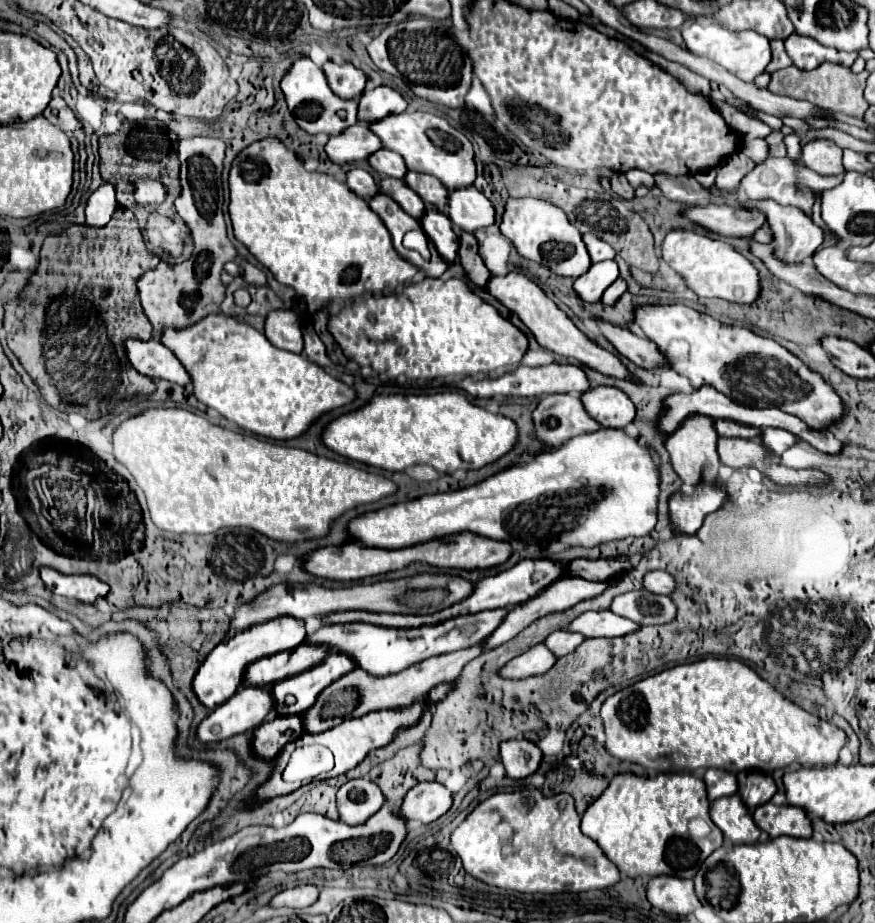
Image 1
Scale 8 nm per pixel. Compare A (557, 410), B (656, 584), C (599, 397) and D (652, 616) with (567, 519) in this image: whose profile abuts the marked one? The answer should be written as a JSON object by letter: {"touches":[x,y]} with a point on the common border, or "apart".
{"A":{"touches":[571,438]},"B":"apart","C":{"touches":[611,428]},"D":"apart"}

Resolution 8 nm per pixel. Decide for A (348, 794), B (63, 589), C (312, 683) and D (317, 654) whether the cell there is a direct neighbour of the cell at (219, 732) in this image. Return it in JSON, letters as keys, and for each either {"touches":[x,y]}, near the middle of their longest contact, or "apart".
{"A":"apart","B":"apart","C":{"touches":[273,699]},"D":{"touches":[256,684]}}

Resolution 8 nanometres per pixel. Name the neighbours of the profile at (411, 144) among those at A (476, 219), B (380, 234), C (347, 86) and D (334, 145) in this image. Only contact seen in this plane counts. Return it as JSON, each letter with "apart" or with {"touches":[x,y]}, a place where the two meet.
{"A":{"touches":[461,187]},"B":"apart","C":"apart","D":{"touches":[376,134]}}

